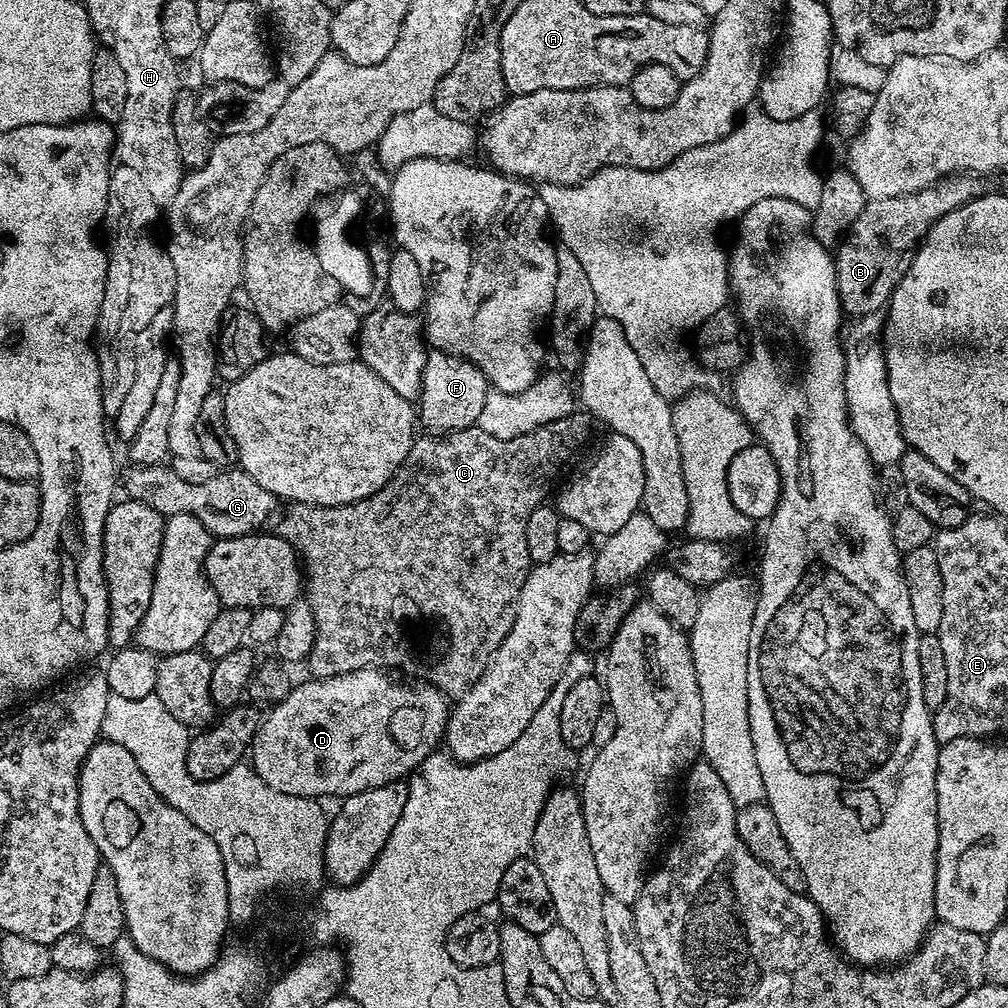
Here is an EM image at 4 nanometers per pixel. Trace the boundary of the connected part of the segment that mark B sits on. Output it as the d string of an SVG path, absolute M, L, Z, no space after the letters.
M953 174L944 177L937 184L931 184L929 188L918 190L914 194L868 200L862 214L858 214L858 218L854 218L854 222L844 233L834 252L836 289L840 295L841 309L847 315L849 312L852 318L859 318L871 312L880 312L892 297L897 282L904 277L906 254L911 253L923 241L924 235L932 229L934 222L938 222L938 218L942 218L950 210L962 206L976 196L985 195L984 180L985 177L980 174Z

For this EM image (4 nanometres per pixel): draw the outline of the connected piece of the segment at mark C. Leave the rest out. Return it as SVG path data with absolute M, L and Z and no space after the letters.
M477 426L445 431L443 434L417 435L412 441L410 454L398 466L396 473L374 494L358 502L330 506L289 503L284 512L284 521L278 528L279 535L296 551L302 565L302 580L306 585L306 599L314 614L314 646L310 650L306 667L316 678L341 676L363 668L405 668L421 676L431 687L439 688L449 698L459 698L484 672L484 665L491 660L500 643L506 638L516 617L516 603L522 594L522 586L534 565L530 549L526 546L526 518L535 508L545 503L549 492L544 489L544 452L552 444L552 432L522 433L520 437L496 438Z

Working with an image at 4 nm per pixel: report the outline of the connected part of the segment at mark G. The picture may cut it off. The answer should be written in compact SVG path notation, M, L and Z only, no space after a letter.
M167 463L137 464L129 467L129 472L122 476L122 488L125 488L127 499L137 500L167 518L174 514L190 514L202 522L202 526L213 537L251 536L272 516L278 505L277 497L270 494L250 474L239 467L232 466L227 470L217 471L214 478L206 482L186 482L178 478Z

